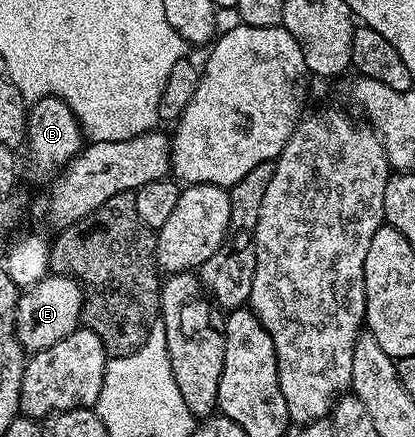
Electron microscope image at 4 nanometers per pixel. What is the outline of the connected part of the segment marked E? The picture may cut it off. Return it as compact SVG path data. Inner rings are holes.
M49 274L16 297L16 337L25 353L41 352L81 327L84 289L72 276Z

